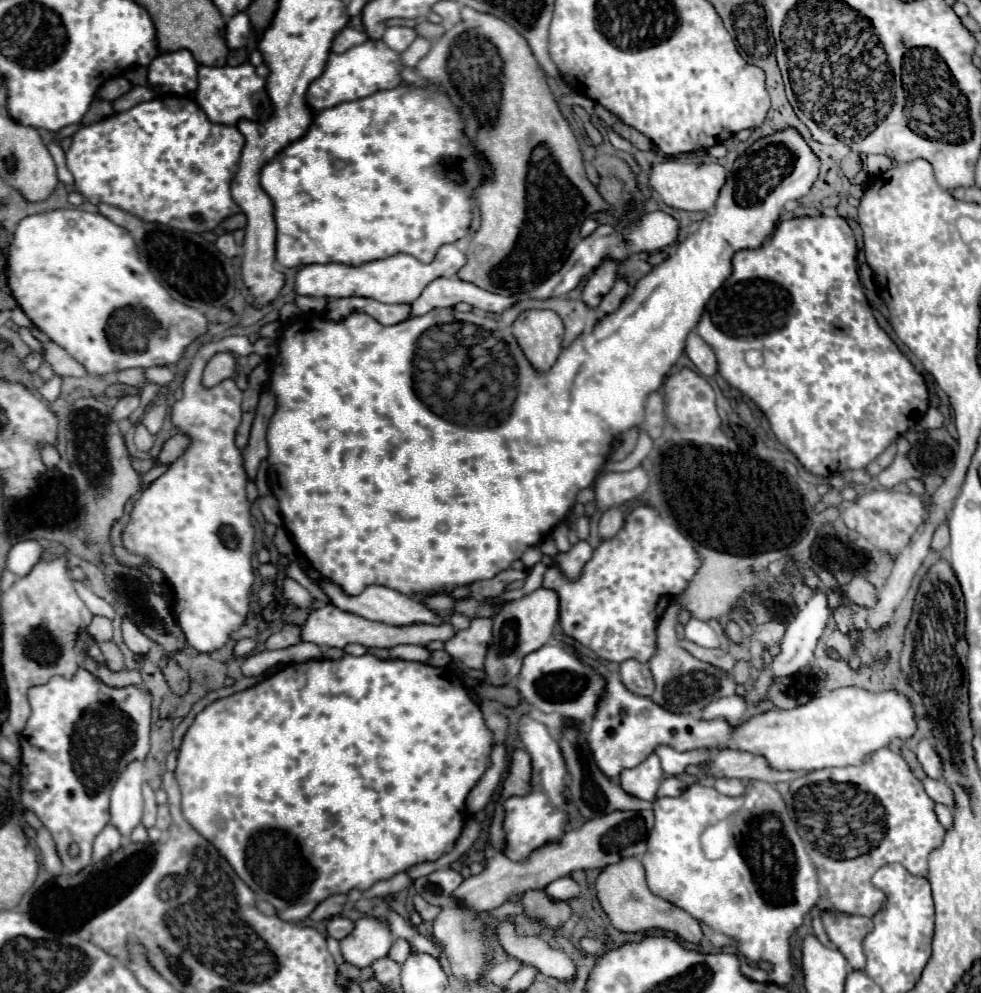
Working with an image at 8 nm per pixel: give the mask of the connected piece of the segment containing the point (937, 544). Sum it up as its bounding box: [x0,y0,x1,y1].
[932,524,950,552]

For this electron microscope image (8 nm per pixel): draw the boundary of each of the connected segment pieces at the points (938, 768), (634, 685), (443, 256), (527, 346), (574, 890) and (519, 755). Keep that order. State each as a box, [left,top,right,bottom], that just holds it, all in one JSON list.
[[916,740,944,780],[620,660,654,696],[296,244,466,304],[514,310,564,370],[546,878,580,900],[494,750,532,810]]

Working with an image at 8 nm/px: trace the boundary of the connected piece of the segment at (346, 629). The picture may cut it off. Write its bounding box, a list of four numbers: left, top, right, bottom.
[286,560,454,648]

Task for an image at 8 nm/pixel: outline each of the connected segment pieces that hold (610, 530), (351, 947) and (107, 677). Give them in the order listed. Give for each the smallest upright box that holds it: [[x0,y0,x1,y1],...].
[[600,508,624,538],[340,916,392,968],[84,658,142,688]]

